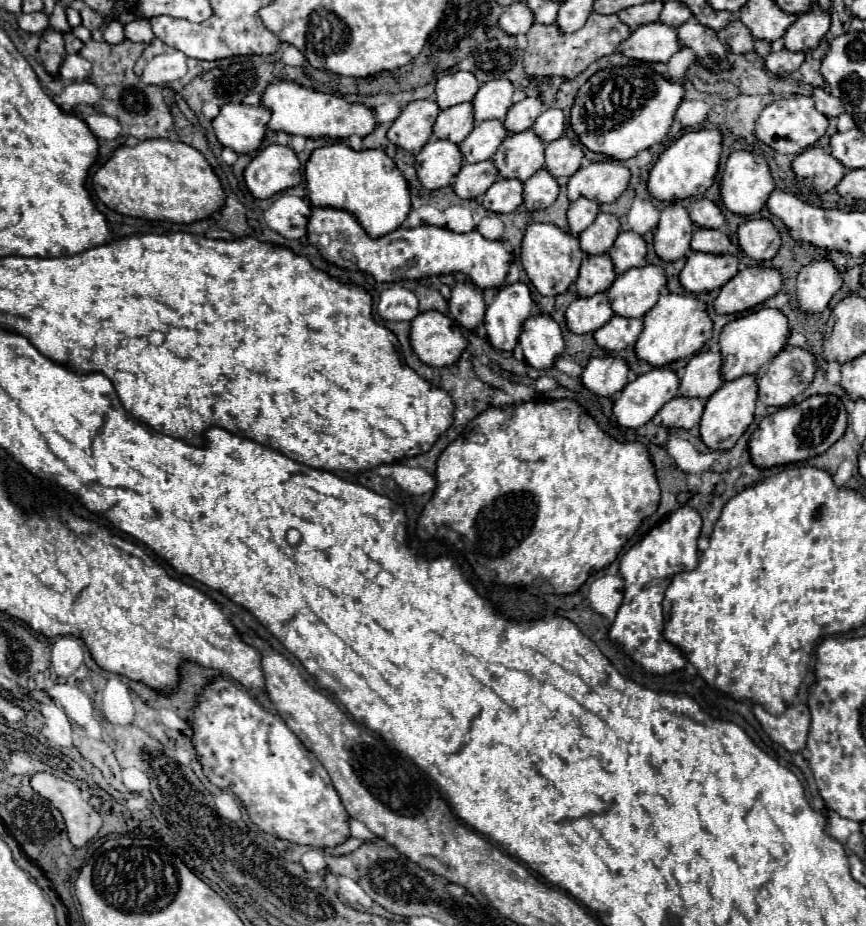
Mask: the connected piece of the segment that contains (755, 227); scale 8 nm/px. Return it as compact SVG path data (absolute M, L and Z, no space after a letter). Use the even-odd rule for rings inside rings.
M748 220L738 228L740 250L752 260L772 260L780 250L780 234L770 220Z

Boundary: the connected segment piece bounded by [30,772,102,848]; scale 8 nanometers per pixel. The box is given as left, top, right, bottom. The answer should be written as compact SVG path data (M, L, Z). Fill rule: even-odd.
M36 772L30 776L30 786L34 792L50 800L62 812L68 838L76 848L84 846L92 836L96 836L102 826L102 818L86 802L74 782L52 776L48 772Z

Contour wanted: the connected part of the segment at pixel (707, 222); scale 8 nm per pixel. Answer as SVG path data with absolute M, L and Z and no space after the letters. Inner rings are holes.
M700 198L692 204L690 218L694 220L698 228L722 228L724 226L724 216L720 208L708 198Z

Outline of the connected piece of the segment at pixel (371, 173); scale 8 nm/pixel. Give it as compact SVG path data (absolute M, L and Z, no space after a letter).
M342 142L322 146L314 150L306 162L304 180L306 198L312 206L350 212L372 240L400 228L410 212L408 184L398 172L396 164L382 150L354 152Z

